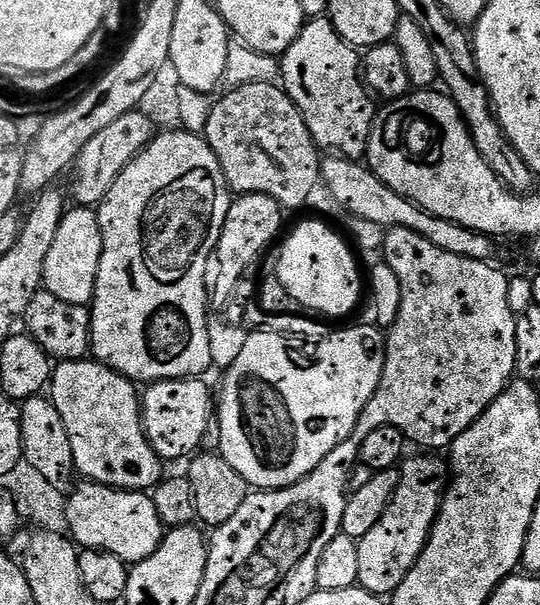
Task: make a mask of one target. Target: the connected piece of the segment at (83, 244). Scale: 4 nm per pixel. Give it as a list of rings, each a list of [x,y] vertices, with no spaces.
[[[71,206],[66,209],[57,226],[57,234],[43,266],[42,287],[61,302],[90,305],[95,293],[95,278],[101,260],[103,239],[99,230],[99,218],[94,207]]]

